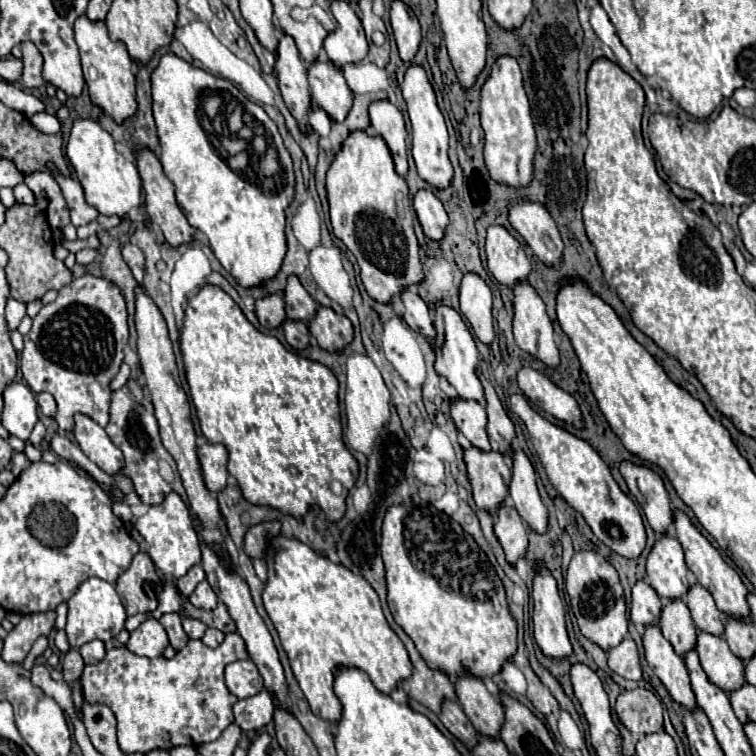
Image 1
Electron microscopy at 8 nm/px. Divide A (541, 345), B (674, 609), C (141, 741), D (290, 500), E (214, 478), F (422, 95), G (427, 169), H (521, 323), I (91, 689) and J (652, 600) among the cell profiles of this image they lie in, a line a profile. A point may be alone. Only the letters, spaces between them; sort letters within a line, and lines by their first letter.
A H
B
C I
D
E
F G
J

